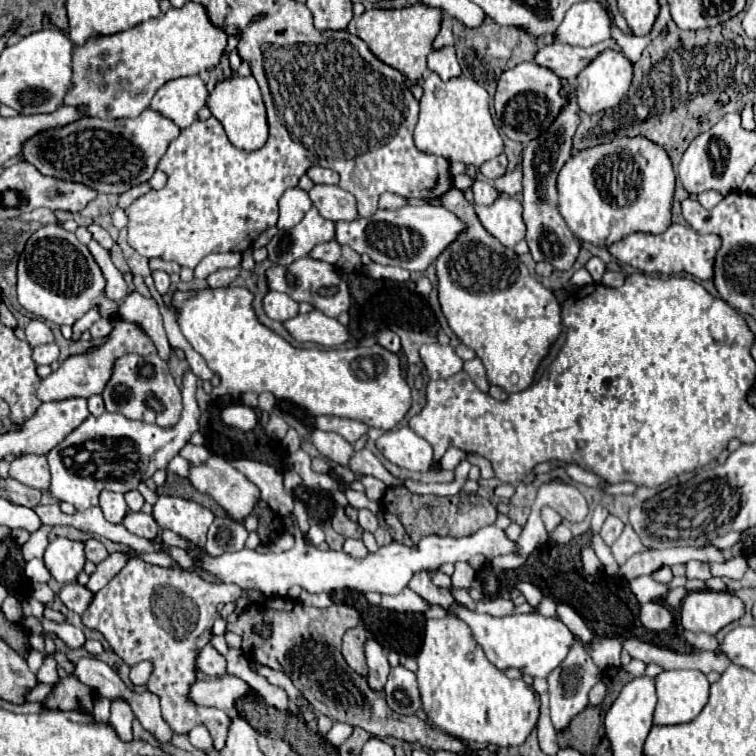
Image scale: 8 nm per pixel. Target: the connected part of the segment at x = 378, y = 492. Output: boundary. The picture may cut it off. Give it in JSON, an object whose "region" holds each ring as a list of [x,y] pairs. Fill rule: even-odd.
{"region":[[[364,477],[362,483],[364,483],[364,487],[366,487],[366,497],[372,499],[372,501],[380,501],[386,485],[384,485],[380,479],[376,479],[376,477]]]}

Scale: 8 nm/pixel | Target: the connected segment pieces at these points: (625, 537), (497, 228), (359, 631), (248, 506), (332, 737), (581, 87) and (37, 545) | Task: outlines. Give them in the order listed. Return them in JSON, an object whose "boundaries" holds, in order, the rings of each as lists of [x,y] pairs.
{"boundaries":[[[[630,525],[624,527],[622,535],[612,543],[610,549],[612,549],[612,555],[614,555],[614,559],[616,559],[618,565],[624,565],[624,561],[626,561],[628,557],[632,557],[634,553],[648,551],[648,549],[642,545],[642,541],[638,539],[638,535],[632,531]]],[[[500,195],[492,205],[474,205],[474,209],[484,229],[494,235],[502,245],[514,247],[518,241],[524,239],[526,227],[522,219],[522,203],[518,199]]],[[[362,625],[348,629],[344,635],[344,643],[342,643],[342,655],[346,659],[346,663],[358,673],[358,675],[366,675],[366,659],[364,659],[364,643],[366,643],[368,635],[366,629]]],[[[212,454],[208,461],[204,461],[200,465],[190,465],[188,479],[200,493],[210,495],[236,521],[242,521],[244,517],[248,517],[252,513],[252,509],[256,507],[256,503],[260,501],[258,487],[252,485],[240,471],[236,471],[225,457],[220,455]]],[[[334,723],[334,727],[326,733],[326,741],[332,747],[340,747],[352,733],[352,727],[348,723]]],[[[612,49],[600,51],[600,55],[596,55],[596,59],[592,59],[592,63],[588,63],[588,67],[584,67],[576,77],[578,105],[586,113],[598,113],[616,107],[626,97],[630,85],[632,85],[632,63],[626,59],[626,55],[622,51]]],[[[44,525],[44,527],[38,529],[36,533],[32,533],[30,539],[22,545],[22,553],[24,553],[24,559],[26,559],[26,561],[44,555],[44,549],[46,549],[46,545],[48,545],[48,533],[50,533],[50,527]]]]}

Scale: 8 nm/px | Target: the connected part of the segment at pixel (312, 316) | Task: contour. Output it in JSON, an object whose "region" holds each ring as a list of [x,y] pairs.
{"region":[[[322,311],[298,313],[284,323],[286,331],[298,343],[318,343],[324,347],[336,347],[348,341],[348,331],[342,323],[326,317]]]}

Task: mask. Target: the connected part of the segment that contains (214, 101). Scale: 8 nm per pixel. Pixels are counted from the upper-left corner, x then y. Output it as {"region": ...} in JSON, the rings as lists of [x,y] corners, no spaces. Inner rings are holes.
{"region":[[[252,75],[248,77],[230,77],[214,87],[214,91],[208,97],[208,107],[212,115],[224,123],[224,131],[230,139],[230,143],[238,149],[254,151],[260,149],[268,141],[268,121],[266,121],[266,109],[262,103],[262,95],[258,89],[258,83]]]}

